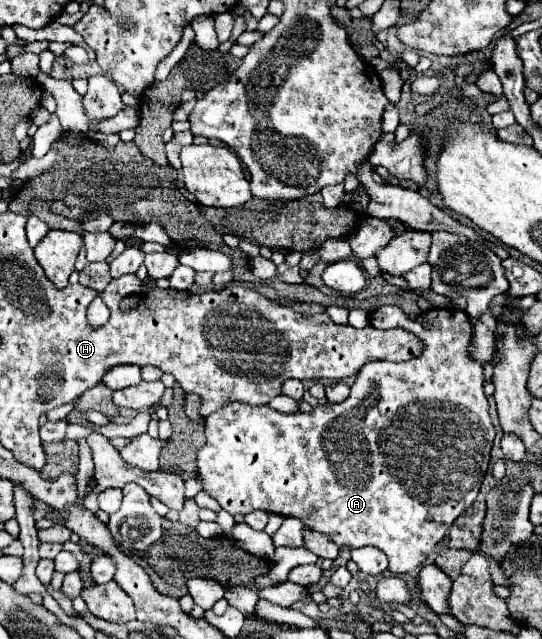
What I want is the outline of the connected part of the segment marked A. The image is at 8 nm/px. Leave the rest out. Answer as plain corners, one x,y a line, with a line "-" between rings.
381,305
371,313
371,325
383,330
396,327
409,329
417,337
423,339
425,351
421,353
421,357
405,361
405,363
387,363
387,361
365,363
363,369
357,373
357,379
351,387
351,395
343,403
337,403
337,405
327,403
327,405
315,407
313,413
299,411
293,415
285,415
285,413
273,411
267,405
261,405
261,407
243,405
243,403
225,405
219,411
215,411
213,415
209,415
205,421
207,443
197,453
197,465
199,465
199,475
203,479
203,485
205,485
205,493
209,493
213,499
217,499
219,505
225,511
229,511
231,515
237,515
237,513
247,515
253,509
263,509
267,513
277,513
283,517
289,517
289,515
299,517
305,527
311,527
319,533
325,533
339,547
343,547
343,545
349,545
349,547
375,545
375,547
379,547
389,557
389,571
401,575
401,573
409,573
415,567
423,565
427,561
427,555
445,537
449,527
453,525
453,521
465,509
469,509
473,505
473,501
477,499
481,481
483,481
487,465
489,465
489,451
491,451
491,445
495,439
495,429
493,429
493,423
489,417
487,397
483,395
483,367
479,363
473,363
467,355
467,347
469,347
471,335
473,335
473,325
471,325
465,311
455,309
455,307
451,311
449,309
431,309
423,317
409,319
405,315
405,311
399,307

